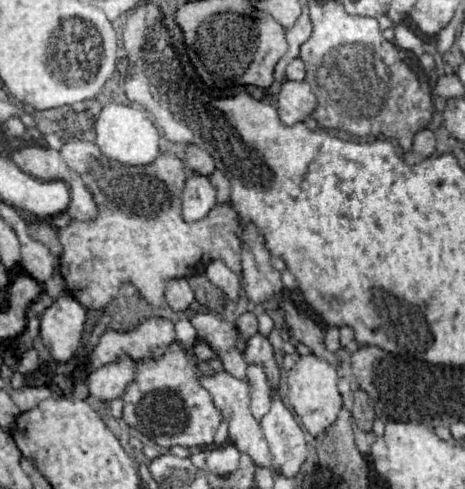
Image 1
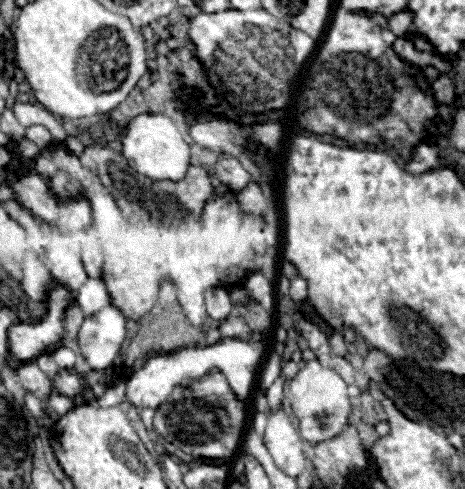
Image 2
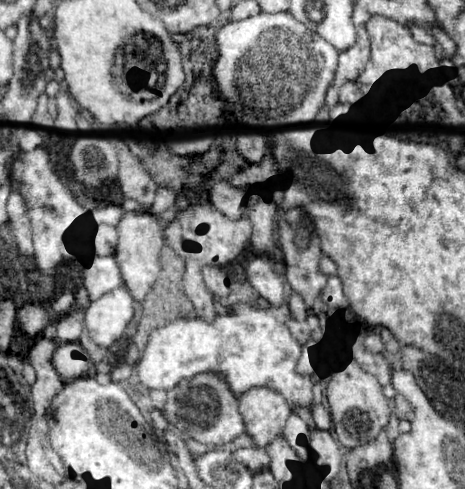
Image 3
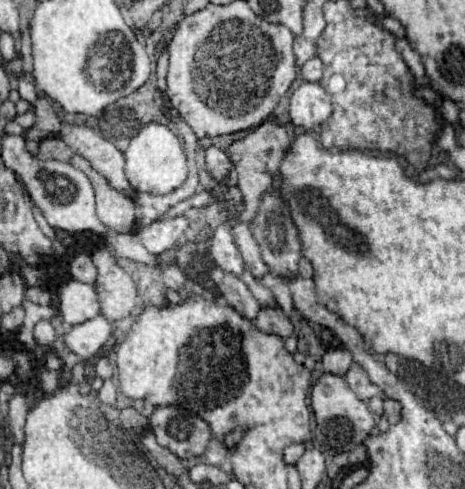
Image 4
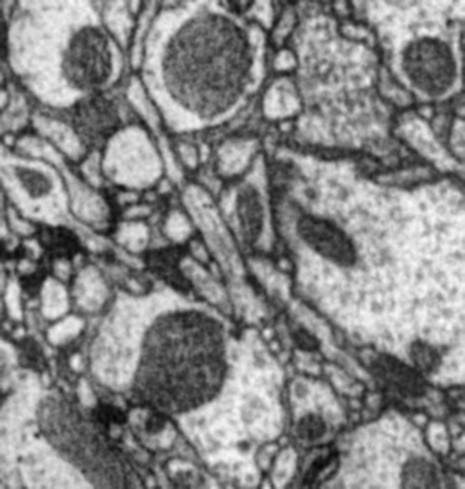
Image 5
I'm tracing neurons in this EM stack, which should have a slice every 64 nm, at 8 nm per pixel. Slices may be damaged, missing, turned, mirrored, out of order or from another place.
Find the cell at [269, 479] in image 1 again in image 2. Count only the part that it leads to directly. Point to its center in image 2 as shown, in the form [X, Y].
[259, 485]

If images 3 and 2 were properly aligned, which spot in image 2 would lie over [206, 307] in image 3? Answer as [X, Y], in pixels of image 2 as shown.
[203, 324]

